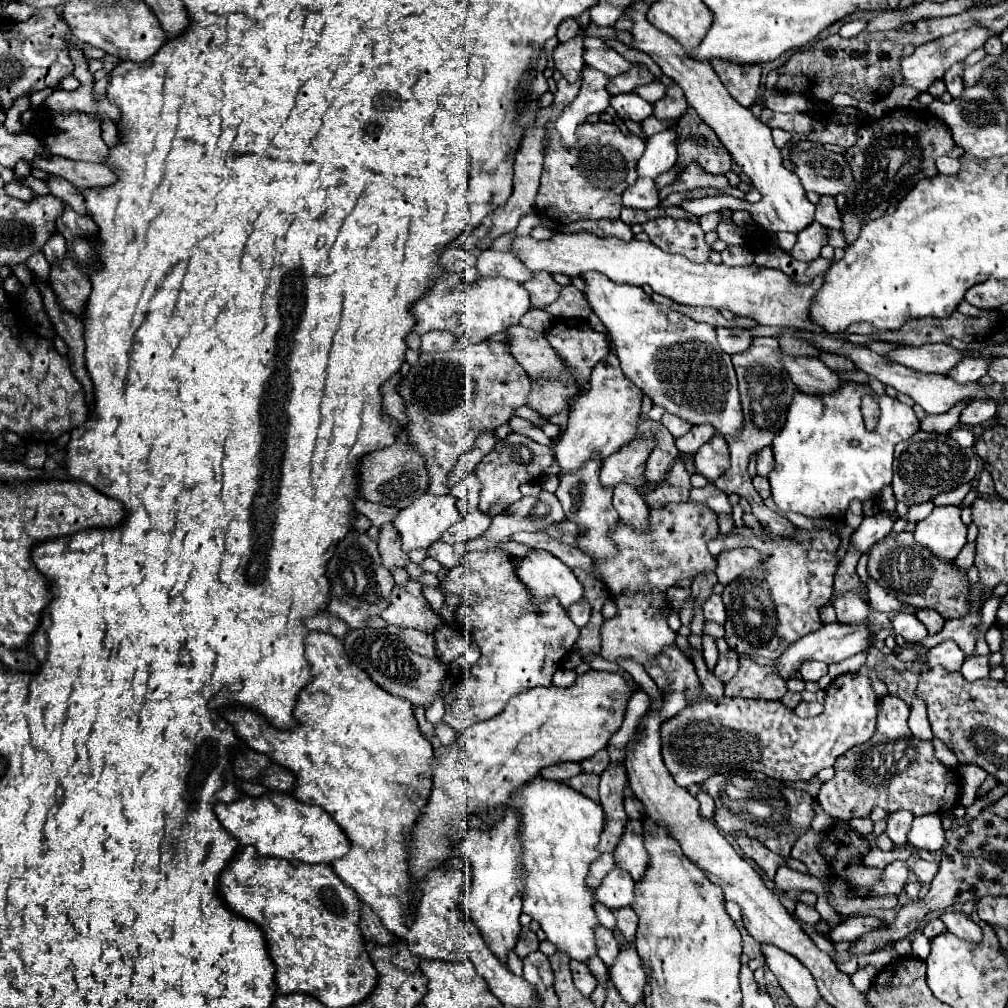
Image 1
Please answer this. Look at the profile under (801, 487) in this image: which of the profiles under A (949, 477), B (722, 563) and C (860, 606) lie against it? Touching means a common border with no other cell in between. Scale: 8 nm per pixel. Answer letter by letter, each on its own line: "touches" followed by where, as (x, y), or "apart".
A: touches (894, 453)
B: apart
C: apart

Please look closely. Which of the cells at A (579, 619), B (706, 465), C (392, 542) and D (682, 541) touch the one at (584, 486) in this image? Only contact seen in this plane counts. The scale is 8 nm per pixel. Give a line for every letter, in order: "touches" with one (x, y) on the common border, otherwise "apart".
A: apart
B: apart
C: apart
D: touches (612, 542)

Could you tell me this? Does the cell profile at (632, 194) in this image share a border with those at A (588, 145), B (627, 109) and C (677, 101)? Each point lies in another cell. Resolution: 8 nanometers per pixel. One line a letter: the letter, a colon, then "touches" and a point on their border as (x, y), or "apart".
A: touches (624, 189)
B: apart
C: apart

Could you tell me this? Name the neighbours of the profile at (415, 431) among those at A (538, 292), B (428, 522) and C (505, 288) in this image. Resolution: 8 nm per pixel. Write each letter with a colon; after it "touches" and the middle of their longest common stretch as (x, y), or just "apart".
A: apart
B: touches (436, 494)
C: touches (471, 342)

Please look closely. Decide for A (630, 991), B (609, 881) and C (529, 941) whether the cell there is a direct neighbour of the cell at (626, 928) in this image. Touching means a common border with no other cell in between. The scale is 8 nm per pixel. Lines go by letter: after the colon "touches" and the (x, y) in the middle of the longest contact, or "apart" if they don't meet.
A: touches (626, 942)
B: touches (620, 907)
C: apart

